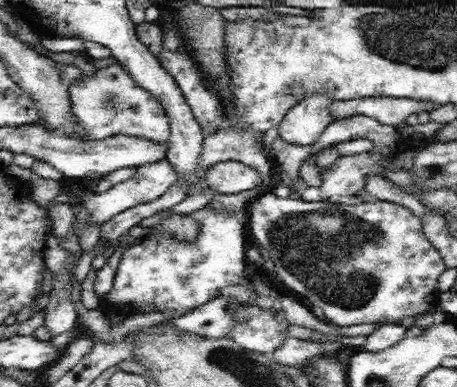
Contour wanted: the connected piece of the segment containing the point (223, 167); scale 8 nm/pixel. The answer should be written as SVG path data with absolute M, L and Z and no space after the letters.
M228 161L210 169L206 181L212 192L229 195L260 188L263 178L256 166Z

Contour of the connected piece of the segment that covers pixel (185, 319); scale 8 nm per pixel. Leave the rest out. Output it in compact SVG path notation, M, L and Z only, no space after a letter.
M216 296L206 304L195 307L186 314L175 319L182 330L190 330L196 334L208 334L210 338L228 335L228 328L232 326L228 303L232 298Z

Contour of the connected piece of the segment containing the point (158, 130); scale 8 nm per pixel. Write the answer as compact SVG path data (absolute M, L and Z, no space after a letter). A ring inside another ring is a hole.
M119 63L97 70L91 77L83 76L83 83L69 87L74 114L86 130L89 140L103 140L114 134L142 136L167 142L170 134L169 118L164 107L150 93L132 82Z

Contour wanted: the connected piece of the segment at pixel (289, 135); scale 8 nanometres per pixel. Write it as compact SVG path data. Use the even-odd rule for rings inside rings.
M314 96L300 101L285 116L285 121L278 127L279 137L284 141L302 148L312 147L326 131L331 116L326 111L329 98Z

